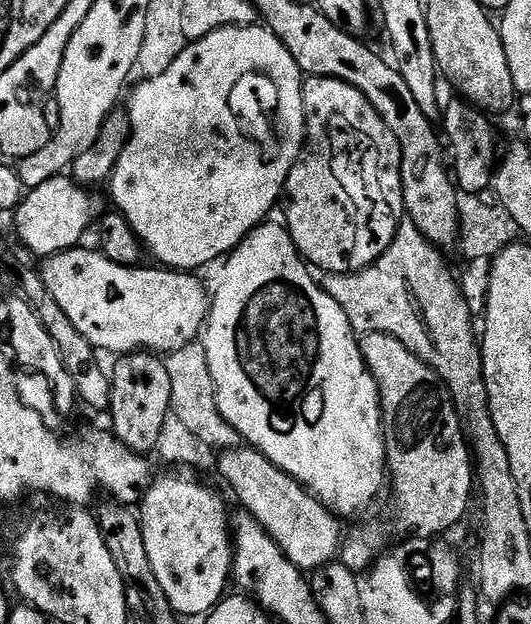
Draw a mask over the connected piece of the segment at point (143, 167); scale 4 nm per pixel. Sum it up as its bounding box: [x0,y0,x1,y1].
[108,25,307,273]

